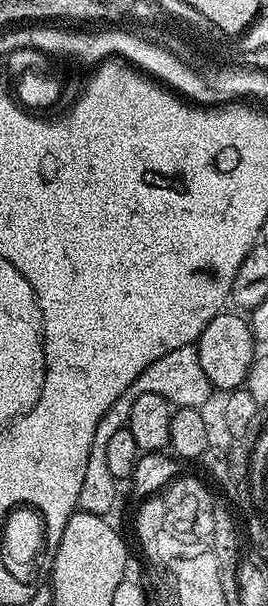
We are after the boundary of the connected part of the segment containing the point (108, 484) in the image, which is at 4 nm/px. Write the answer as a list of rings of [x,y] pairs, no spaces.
[[[194,344],[180,346],[180,350],[172,350],[172,354],[164,354],[164,358],[156,358],[156,362],[152,362],[152,366],[142,371],[136,378],[136,382],[132,382],[132,386],[128,386],[128,390],[124,390],[124,394],[120,394],[120,398],[116,398],[112,406],[108,406],[104,418],[100,418],[96,426],[96,435],[92,437],[92,450],[88,454],[88,470],[84,470],[84,486],[80,486],[80,498],[78,499],[78,508],[81,511],[103,518],[111,515],[109,512],[114,508],[114,499],[118,496],[120,484],[109,472],[108,462],[104,459],[108,441],[112,439],[112,434],[116,434],[116,430],[129,425],[132,402],[136,402],[140,394],[149,392],[160,394],[160,398],[164,398],[175,409],[201,409],[202,404],[208,403],[212,389],[208,382],[208,374],[204,374],[203,368],[200,367],[197,347]]]

